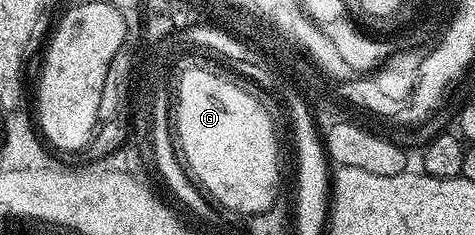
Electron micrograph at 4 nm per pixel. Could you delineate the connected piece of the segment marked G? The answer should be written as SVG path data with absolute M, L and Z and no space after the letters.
M192 68L183 73L180 81L176 85L178 91L178 127L176 123L176 133L178 129L178 143L182 146L181 158L188 168L189 174L200 184L201 190L215 204L227 207L230 211L239 211L243 217L258 215L261 211L267 211L273 207L278 195L278 135L274 132L274 123L270 120L271 112L254 95L250 95L244 89L237 87L229 78L216 71L206 71L204 68Z

